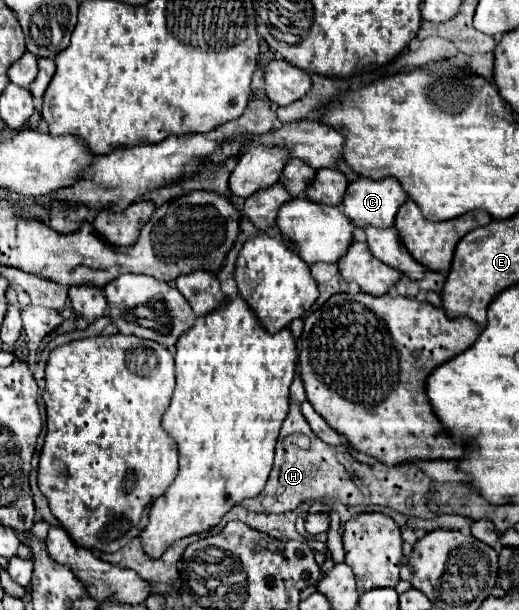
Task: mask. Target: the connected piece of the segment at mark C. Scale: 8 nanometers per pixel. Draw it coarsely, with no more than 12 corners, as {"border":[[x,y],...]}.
{"border":[[396,178],[350,182],[342,210],[360,228],[394,226]]}

